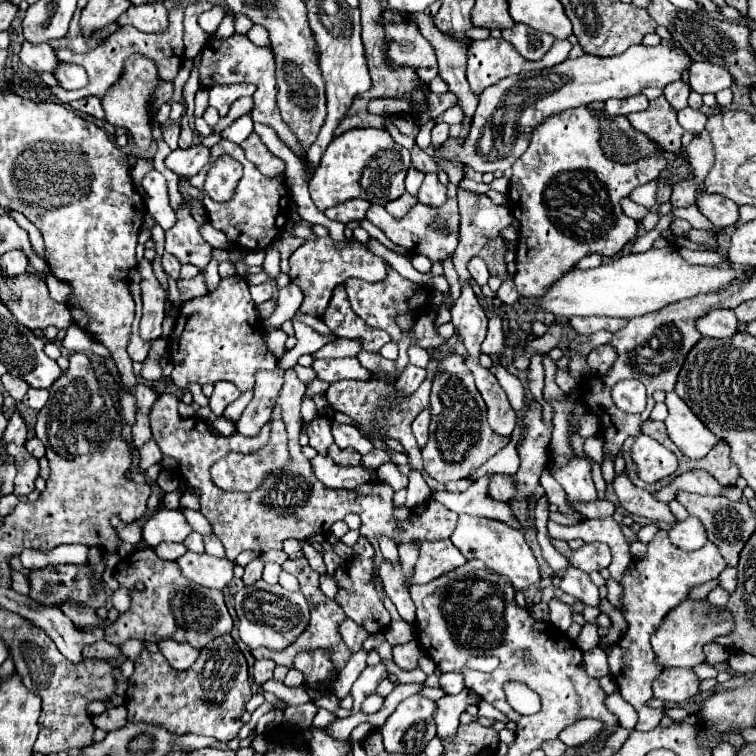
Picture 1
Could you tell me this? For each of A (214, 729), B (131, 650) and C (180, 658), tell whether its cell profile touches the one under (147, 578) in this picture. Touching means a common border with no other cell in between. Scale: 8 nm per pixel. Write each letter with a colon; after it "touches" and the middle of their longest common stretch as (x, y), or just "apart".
A: touches (215, 638)
B: touches (131, 639)
C: touches (180, 642)

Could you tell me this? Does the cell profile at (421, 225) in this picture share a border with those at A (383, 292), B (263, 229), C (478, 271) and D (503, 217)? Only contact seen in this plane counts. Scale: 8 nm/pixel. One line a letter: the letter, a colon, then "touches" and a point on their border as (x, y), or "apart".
A: apart
B: apart
C: apart
D: touches (458, 227)

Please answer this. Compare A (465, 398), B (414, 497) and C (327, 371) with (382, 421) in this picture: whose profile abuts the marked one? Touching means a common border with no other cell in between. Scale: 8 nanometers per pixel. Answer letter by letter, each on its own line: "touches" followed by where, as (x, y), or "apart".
A: touches (430, 391)
B: touches (416, 469)
C: touches (352, 379)

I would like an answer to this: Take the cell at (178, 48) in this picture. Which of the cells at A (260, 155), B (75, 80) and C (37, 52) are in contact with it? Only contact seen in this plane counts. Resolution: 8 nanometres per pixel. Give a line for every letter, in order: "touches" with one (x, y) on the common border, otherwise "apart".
A: apart
B: touches (84, 70)
C: touches (56, 55)

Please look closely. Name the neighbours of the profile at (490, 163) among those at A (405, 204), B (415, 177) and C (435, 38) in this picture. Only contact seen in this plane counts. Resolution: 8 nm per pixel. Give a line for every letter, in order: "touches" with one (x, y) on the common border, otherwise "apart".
A: apart
B: apart
C: touches (471, 120)

